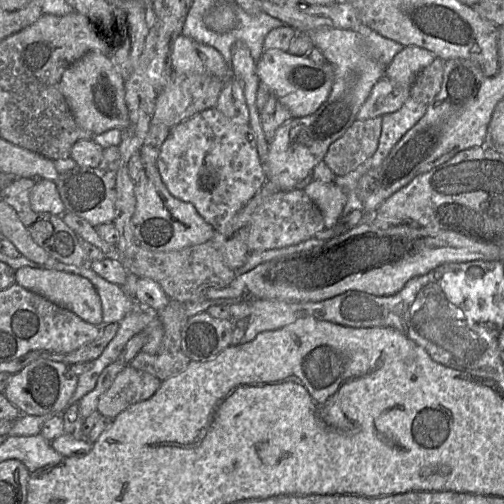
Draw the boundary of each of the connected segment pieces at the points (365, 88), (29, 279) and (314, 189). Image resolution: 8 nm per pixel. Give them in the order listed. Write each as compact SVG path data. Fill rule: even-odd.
M319 28L309 31L307 34L314 47L317 47L324 55L326 61L334 67L334 81L329 97L316 112L306 117L293 118L283 124L276 130L273 139L269 142L268 155L263 166L267 180L276 186L277 191L289 191L297 188L308 175L312 174L318 163L324 162L329 146L339 139L352 125L373 86L385 76L386 67L383 67L364 53L361 38L355 31L350 29Z
M24 266L15 271L15 283L75 313L82 320L90 324L100 326L100 328L103 325L100 297L93 284L82 276L53 269Z
M313 180L303 188L308 197L320 209L326 229L334 227L340 218L348 197L335 183Z

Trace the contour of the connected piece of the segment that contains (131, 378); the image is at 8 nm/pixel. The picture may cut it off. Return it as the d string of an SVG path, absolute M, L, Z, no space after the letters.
M128 365L100 397L97 410L102 416L115 418L128 407L152 397L160 385L158 378Z

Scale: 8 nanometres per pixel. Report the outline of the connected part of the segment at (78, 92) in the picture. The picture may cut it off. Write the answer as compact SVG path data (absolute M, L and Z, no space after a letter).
M89 51L73 62L62 74L60 90L75 122L93 135L114 128L122 131L129 126L124 79L109 54Z

